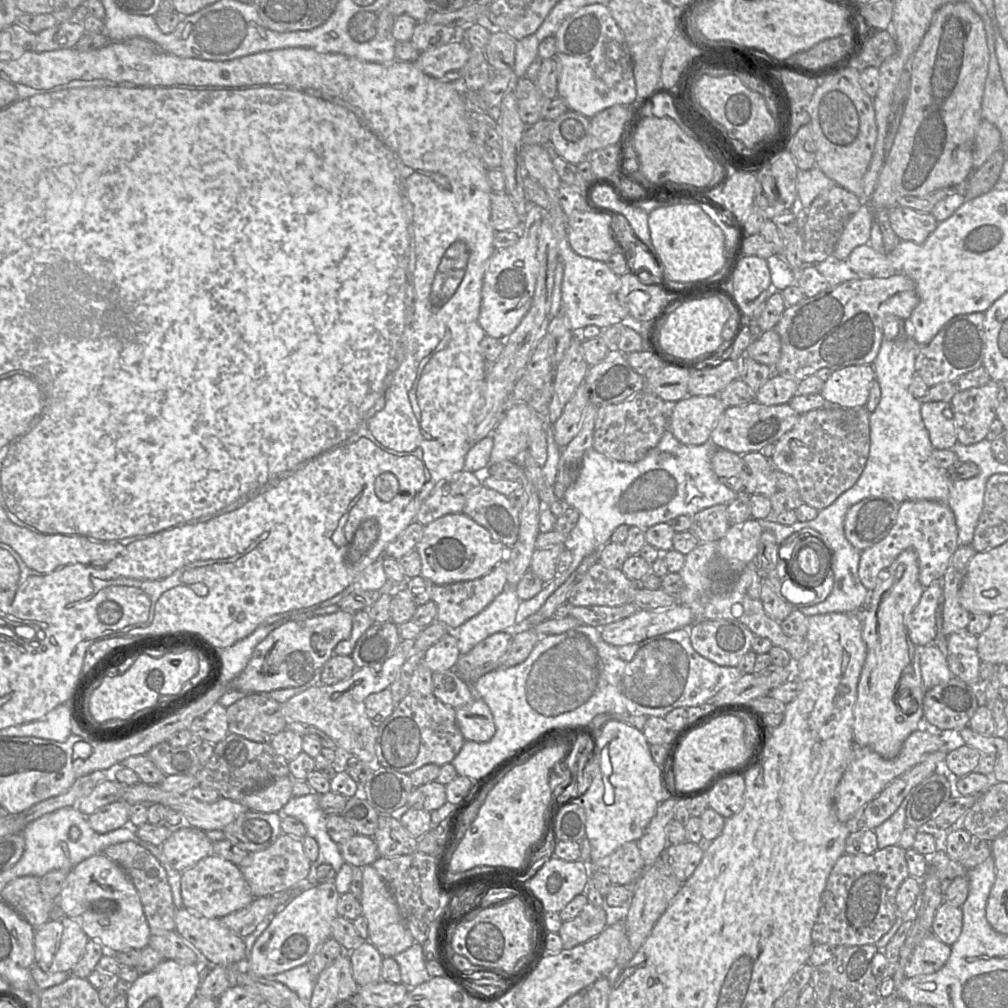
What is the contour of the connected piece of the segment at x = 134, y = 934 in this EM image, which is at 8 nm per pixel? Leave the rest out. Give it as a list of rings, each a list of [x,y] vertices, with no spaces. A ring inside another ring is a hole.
[[[103,853],[73,867],[54,902],[81,926],[89,939],[99,942],[108,952],[141,950],[149,944],[151,930],[138,891],[125,871]]]

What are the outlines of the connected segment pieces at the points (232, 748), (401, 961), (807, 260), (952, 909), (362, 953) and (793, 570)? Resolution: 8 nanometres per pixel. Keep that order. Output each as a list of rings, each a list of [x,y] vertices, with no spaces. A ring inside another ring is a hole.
[[[228,733],[228,735],[214,745],[214,752],[197,774],[197,785],[211,787],[217,790],[220,797],[240,801],[245,795],[264,786],[279,777],[289,776],[289,761],[277,754],[270,743],[255,742],[241,735]]]
[[[415,942],[393,958],[400,968],[401,983],[408,988],[414,988],[431,978],[424,963],[422,944]]]
[[[839,185],[821,193],[814,199],[806,211],[802,250],[804,265],[817,264],[832,255],[845,225],[860,207],[861,201],[859,198]]]
[[[943,902],[935,913],[931,930],[939,940],[952,946],[961,934],[962,925],[961,907]]]
[[[369,941],[349,952],[352,975],[359,986],[381,980],[383,955]]]
[[[803,528],[792,533],[780,543],[776,543],[771,560],[774,565],[778,560],[784,560],[787,564],[788,575],[805,588],[813,589],[815,598],[809,602],[800,602],[801,606],[811,606],[824,601],[833,590],[835,576],[833,572],[833,552],[826,545],[822,535],[814,529]]]

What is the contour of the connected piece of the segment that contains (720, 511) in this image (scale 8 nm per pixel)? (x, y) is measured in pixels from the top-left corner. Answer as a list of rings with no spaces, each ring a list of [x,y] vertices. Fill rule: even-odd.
[[[726,504],[706,508],[693,515],[689,531],[699,542],[718,541],[731,526],[728,520]]]

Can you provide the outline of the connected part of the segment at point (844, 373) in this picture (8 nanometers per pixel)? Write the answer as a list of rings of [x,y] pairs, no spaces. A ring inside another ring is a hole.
[[[873,364],[847,366],[832,372],[824,382],[820,394],[828,405],[862,407],[868,401],[874,380]]]

